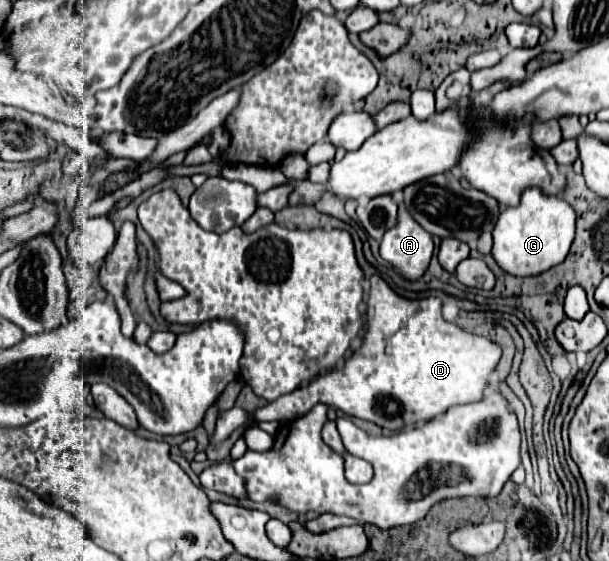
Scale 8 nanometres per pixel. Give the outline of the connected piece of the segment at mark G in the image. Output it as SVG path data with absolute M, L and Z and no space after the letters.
M524 188L520 204L500 212L494 226L492 256L508 274L534 276L560 264L574 240L576 212L566 200L554 194L544 194L540 188Z

